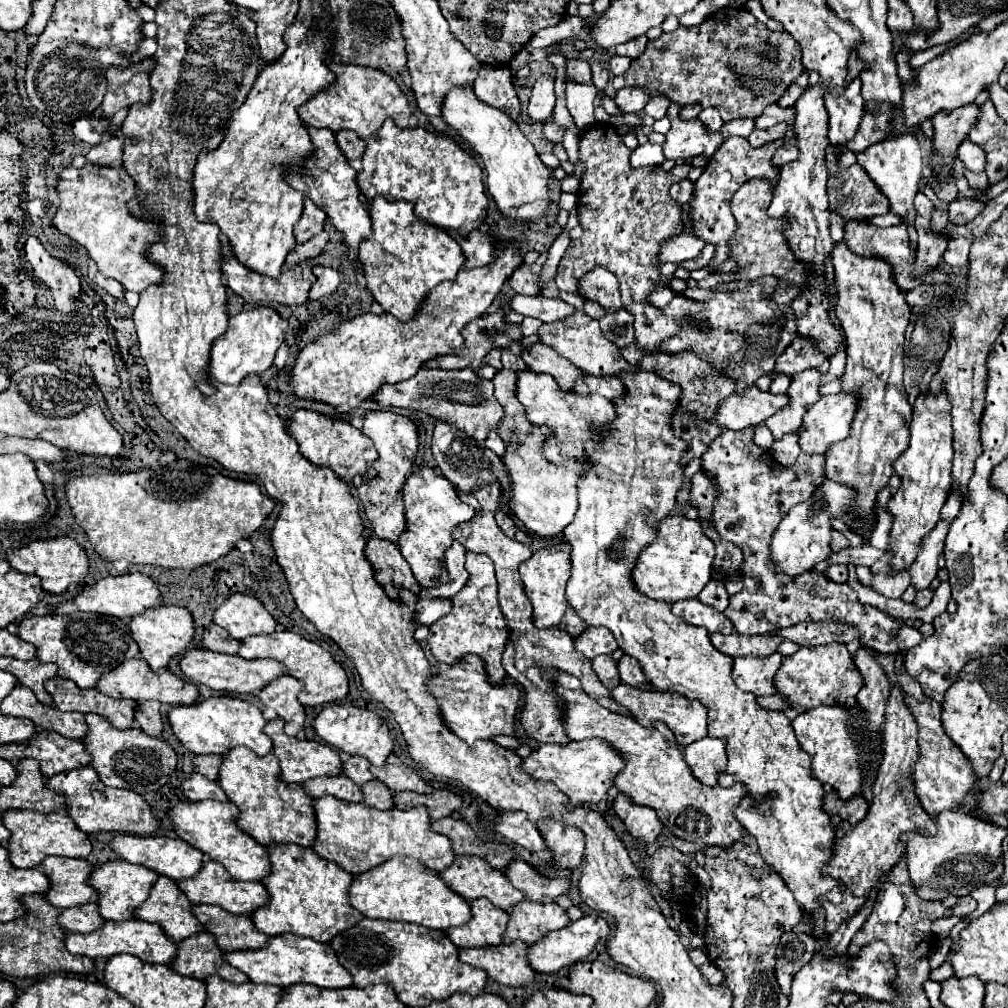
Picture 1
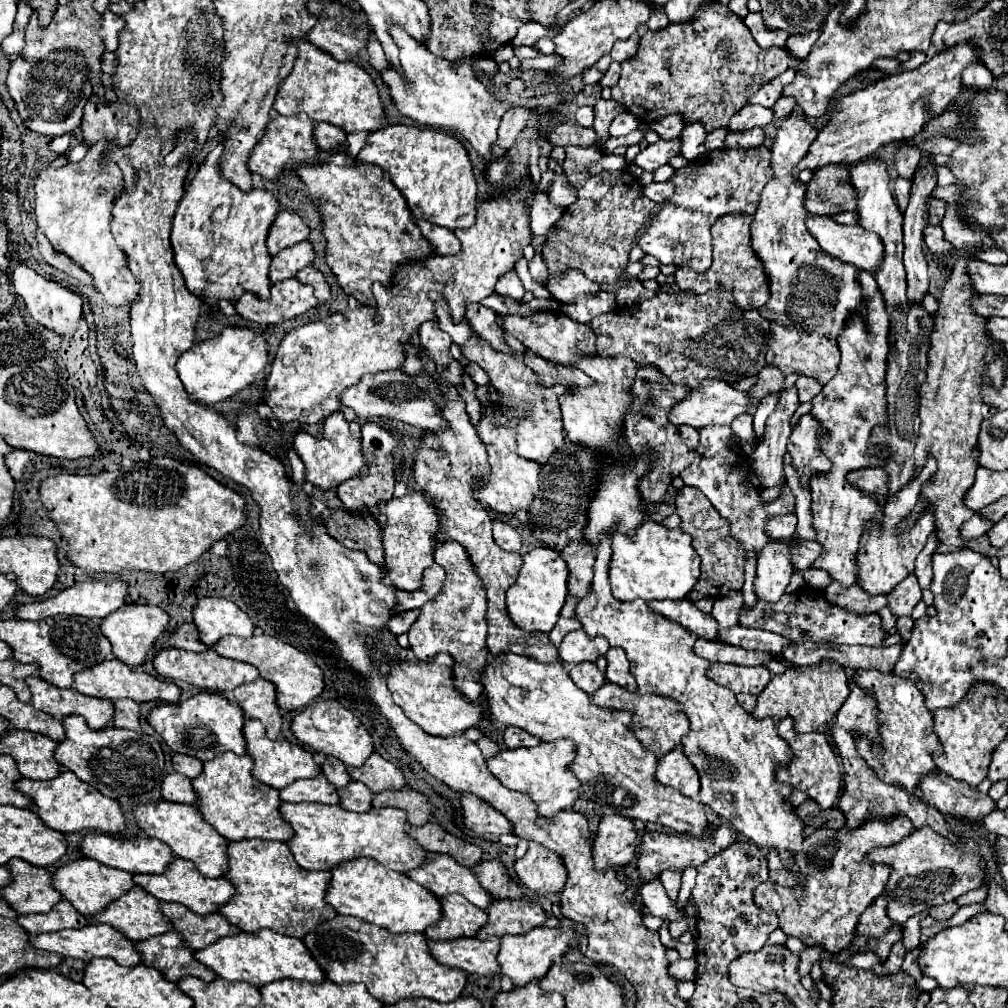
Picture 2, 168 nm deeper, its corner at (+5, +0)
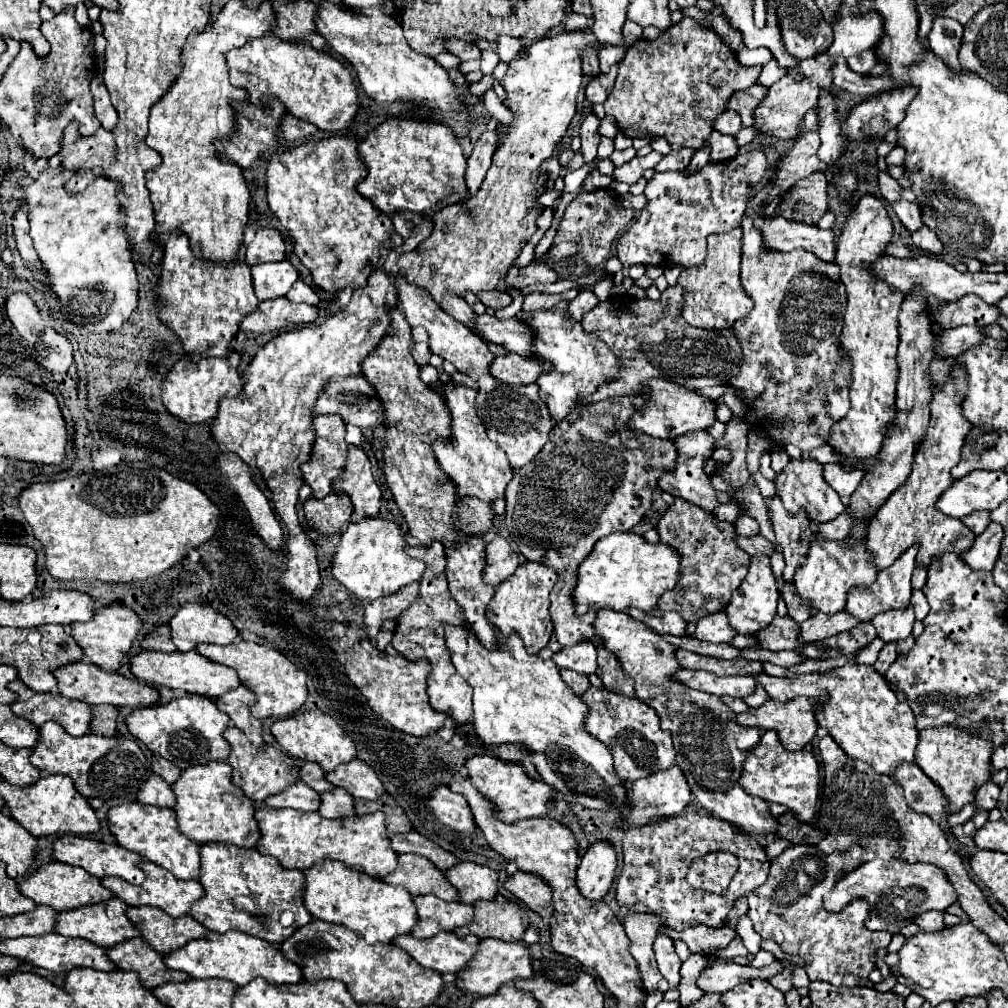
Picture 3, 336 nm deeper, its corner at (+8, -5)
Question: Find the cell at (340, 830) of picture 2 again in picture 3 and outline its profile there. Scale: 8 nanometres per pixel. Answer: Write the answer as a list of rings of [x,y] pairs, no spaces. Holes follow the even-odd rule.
[[[265,804],[257,806],[257,822],[261,828],[261,842],[257,850],[279,860],[283,868],[307,870],[317,862],[341,860],[351,868],[365,870],[369,876],[387,876],[397,868],[397,852],[387,848],[387,826],[385,814],[373,812],[365,816],[351,816],[339,820],[321,818],[317,812],[301,812],[293,808],[273,810]]]

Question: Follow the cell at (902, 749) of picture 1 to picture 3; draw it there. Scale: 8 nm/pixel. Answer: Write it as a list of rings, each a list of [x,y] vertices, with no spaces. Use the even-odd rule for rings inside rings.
[[[793,844],[771,860],[771,872],[765,884],[747,894],[747,916],[751,918],[755,930],[763,938],[775,940],[783,952],[805,958],[811,982],[825,980],[841,988],[865,986],[869,972],[875,968],[871,954],[879,948],[887,948],[891,942],[891,933],[872,932],[865,928],[865,918],[869,918],[867,902],[855,900],[839,914],[829,914],[829,910],[821,906],[823,896],[833,888],[833,884],[859,866],[863,852],[865,850],[861,846],[853,844],[847,852],[833,852],[827,856],[819,852],[817,846]]]

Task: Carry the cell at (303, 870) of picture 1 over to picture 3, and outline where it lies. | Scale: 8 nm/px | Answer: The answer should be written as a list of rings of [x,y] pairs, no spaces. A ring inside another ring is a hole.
[[[209,842],[201,846],[201,878],[199,882],[205,886],[207,894],[197,900],[191,906],[191,916],[197,918],[197,922],[201,922],[207,930],[211,932],[227,932],[227,930],[239,930],[257,938],[263,938],[271,944],[281,944],[285,942],[285,938],[289,938],[297,928],[305,926],[307,922],[313,920],[313,916],[305,910],[303,904],[303,892],[305,892],[305,874],[301,870],[287,870],[283,868],[273,856],[265,856],[259,854],[255,848],[237,848],[233,844],[225,844],[225,842]],[[283,912],[293,912],[293,924],[291,926],[283,926],[279,922]]]

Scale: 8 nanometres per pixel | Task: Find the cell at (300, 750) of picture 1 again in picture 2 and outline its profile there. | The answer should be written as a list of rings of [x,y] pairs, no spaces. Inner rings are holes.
[[[246,719],[244,727],[242,727],[244,739],[246,739],[246,753],[252,757],[254,767],[252,767],[252,775],[258,781],[264,781],[264,785],[270,785],[274,789],[284,789],[286,785],[294,783],[296,779],[306,779],[306,777],[316,777],[320,775],[320,765],[314,763],[312,753],[308,753],[306,749],[302,749],[296,743],[290,743],[286,739],[278,739],[278,741],[270,741],[264,733],[264,727],[260,725],[260,721],[252,721]]]

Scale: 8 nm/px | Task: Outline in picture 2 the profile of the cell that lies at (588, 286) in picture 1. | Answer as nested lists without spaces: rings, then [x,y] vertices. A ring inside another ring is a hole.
[[[576,269],[564,271],[560,275],[548,275],[544,287],[560,303],[568,303],[568,301],[574,301],[576,297],[586,297],[588,293],[598,293],[600,291],[598,283],[586,279],[584,273],[580,273]]]

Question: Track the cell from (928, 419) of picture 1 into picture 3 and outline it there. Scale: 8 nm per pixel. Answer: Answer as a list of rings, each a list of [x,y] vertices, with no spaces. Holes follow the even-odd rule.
[[[911,546],[889,568],[881,570],[877,574],[877,580],[871,586],[867,586],[867,588],[855,586],[849,592],[845,610],[849,614],[861,618],[861,620],[871,620],[879,612],[885,612],[885,610],[891,610],[891,608],[905,608],[909,604],[909,598],[911,598],[911,574],[915,570],[915,556],[917,556],[917,546]]]

